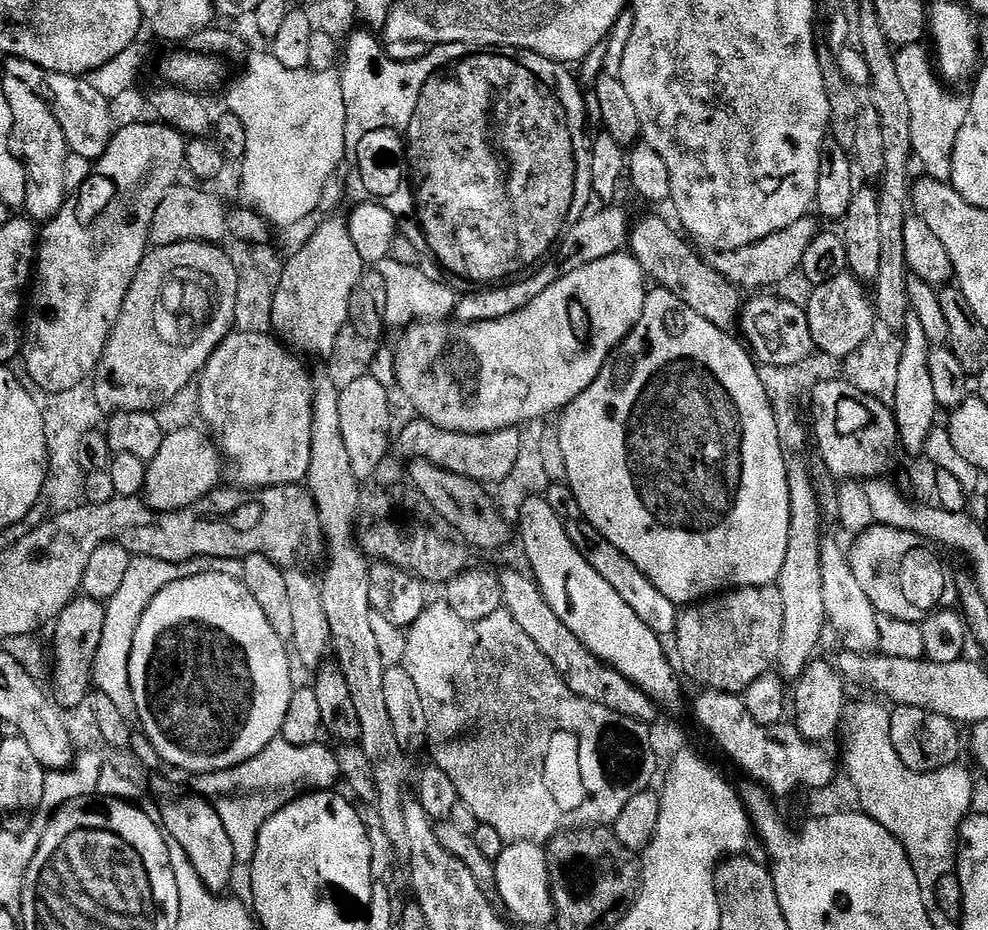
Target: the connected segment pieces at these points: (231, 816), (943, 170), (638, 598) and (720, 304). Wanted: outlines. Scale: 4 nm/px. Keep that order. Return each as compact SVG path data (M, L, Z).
M278 738L270 742L262 754L238 766L217 772L202 772L191 777L195 795L212 804L218 818L222 818L222 826L226 826L226 835L234 846L237 865L251 865L258 846L258 834L264 823L278 814L278 810L307 793L337 787L341 774L336 752L322 745L317 742L310 746L294 746Z
M911 44L896 52L898 79L910 105L912 155L924 167L927 179L948 182L954 166L954 142L958 142L958 130L966 122L968 100L956 92L944 92L945 81L934 71L929 53L927 56L922 49L920 44Z
M569 520L567 526L570 542L574 542L574 546L578 546L590 566L594 566L594 570L598 570L598 574L602 574L602 578L606 578L606 582L610 582L614 590L618 590L630 610L634 610L634 614L638 614L638 618L642 618L642 622L646 622L646 626L650 626L656 636L671 637L680 617L678 605L670 602L670 598L666 598L666 594L662 594L662 590L658 590L658 586L654 586L654 582L650 582L650 578L646 578L646 574L642 574L642 570L638 570L638 566L634 566L634 562L630 562L626 554L622 554L622 550L618 550L618 546L606 542L606 538L602 538L602 534L598 534L598 530L594 530L594 526L590 526L587 520Z
M656 216L646 217L637 228L635 225L631 229L631 255L640 263L649 281L656 280L652 282L675 294L682 303L690 306L690 310L694 310L694 314L702 314L706 322L714 322L714 326L719 328L735 329L742 311L741 289L712 268L705 257L703 260L695 252L697 249L675 227L673 228Z

